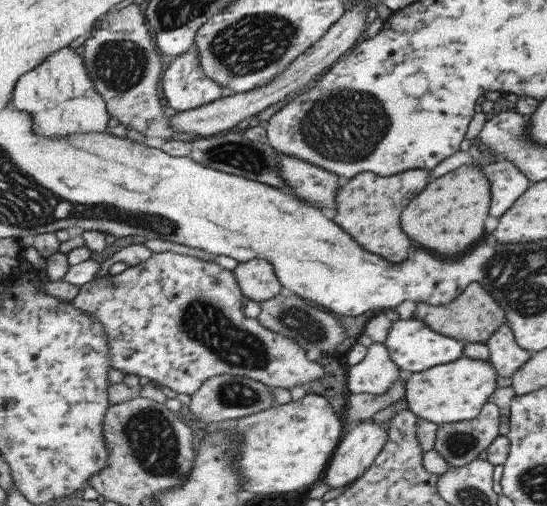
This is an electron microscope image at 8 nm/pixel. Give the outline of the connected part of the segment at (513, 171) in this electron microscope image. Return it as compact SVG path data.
M496 160L481 166L481 172L490 182L490 216L498 218L506 212L530 184L529 180L511 163Z

